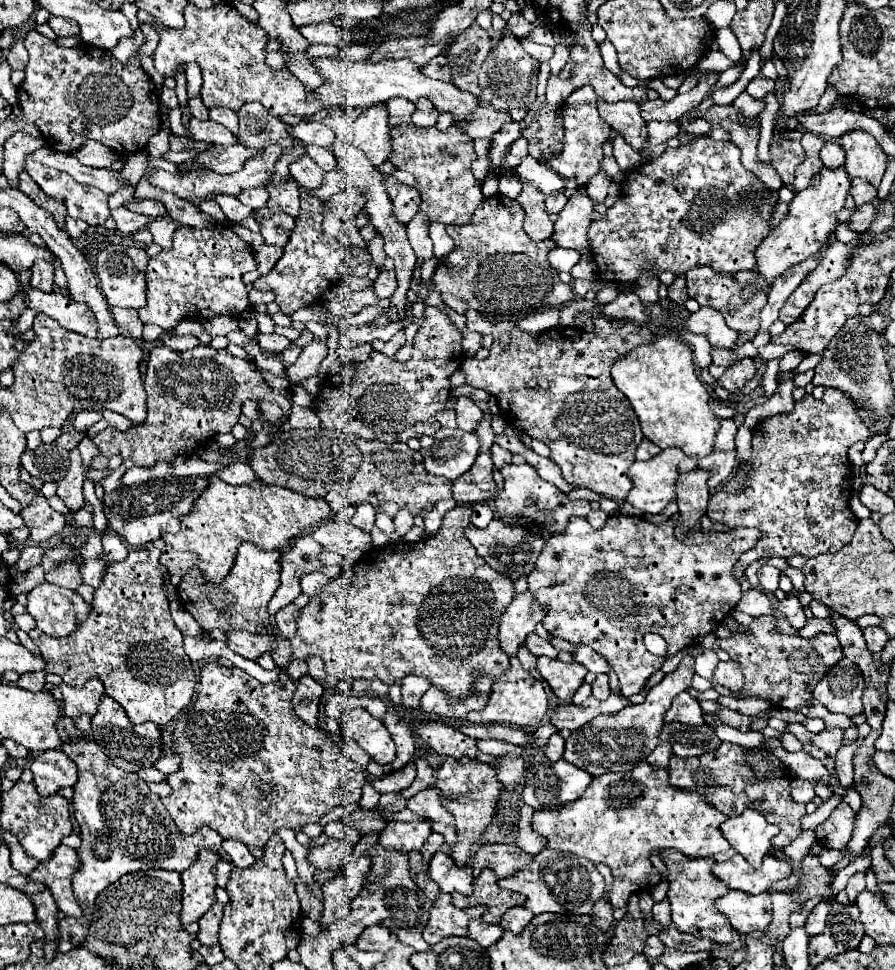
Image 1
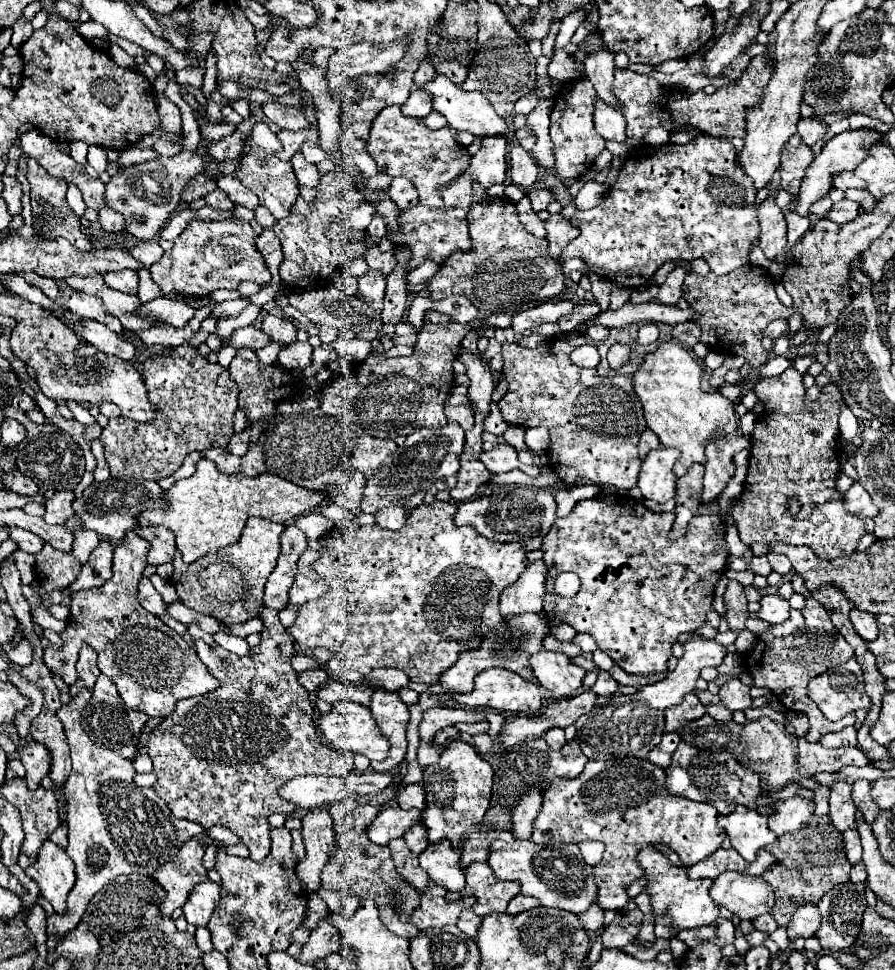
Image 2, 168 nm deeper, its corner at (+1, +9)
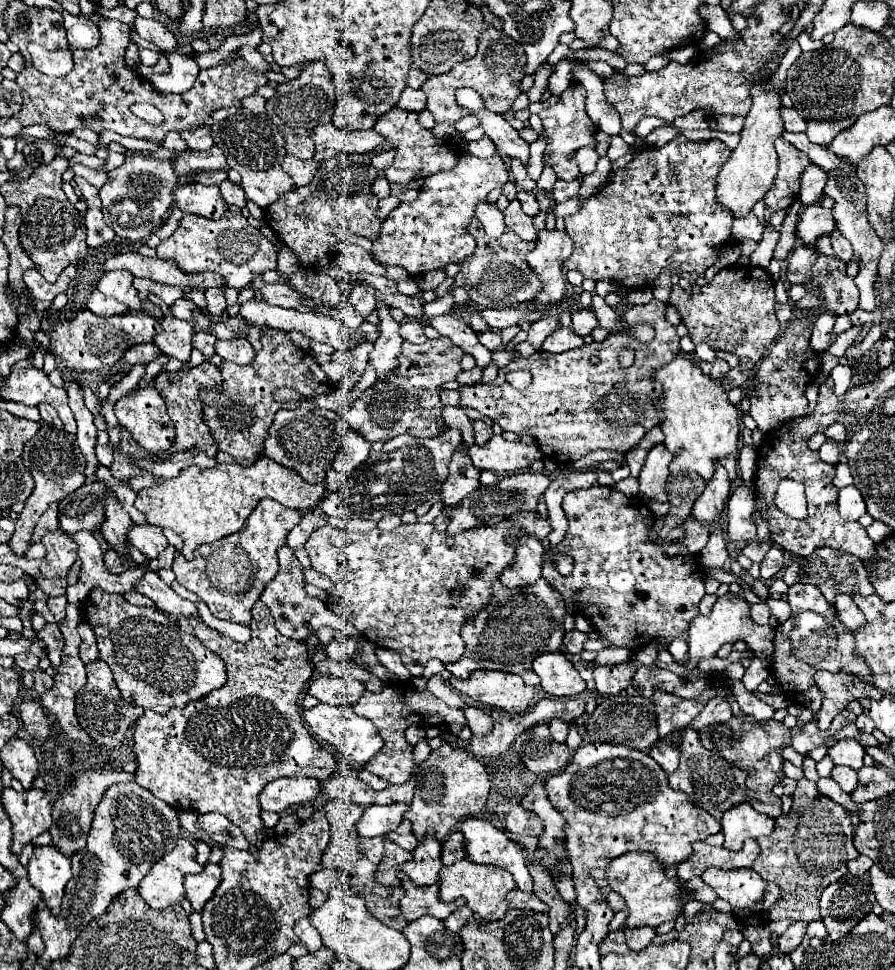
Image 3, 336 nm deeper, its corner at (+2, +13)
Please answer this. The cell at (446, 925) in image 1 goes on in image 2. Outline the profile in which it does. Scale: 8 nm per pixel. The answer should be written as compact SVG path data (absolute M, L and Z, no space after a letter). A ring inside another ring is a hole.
M429 884L425 892L421 892L421 904L411 912L409 920L419 928L443 928L447 924L455 924L461 910L471 908L475 898L461 898L453 904L445 902L445 888Z

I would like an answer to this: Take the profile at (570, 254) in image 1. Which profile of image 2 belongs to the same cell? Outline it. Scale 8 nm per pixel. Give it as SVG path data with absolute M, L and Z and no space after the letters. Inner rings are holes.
M703 134L697 136L697 138L693 138L691 142L687 142L687 144L683 144L683 146L669 142L669 144L663 144L663 146L647 146L647 144L645 144L645 146L633 148L633 150L629 152L629 156L627 156L623 168L621 168L619 176L617 176L617 182L615 182L613 188L607 192L605 200L603 200L599 206L591 208L591 210L577 210L575 216L571 218L571 224L573 224L575 228L579 228L579 236L577 236L573 242L569 242L569 246L565 246L565 250L563 250L563 260L581 258L581 260L587 264L587 268L589 268L591 272L595 272L595 274L607 278L609 282L613 282L613 284L617 284L617 286L625 286L625 288L645 288L647 282L653 278L653 274L657 272L659 266L663 266L665 262L675 262L675 260L687 260L687 262L691 262L691 260L703 258L703 260L709 264L711 272L717 274L717 276L729 274L731 270L749 264L749 250L751 250L755 244L759 244L759 222L757 222L757 206L755 206L755 194L757 194L757 190L755 190L753 182L749 182L749 176L737 166L735 156L737 156L737 152L733 150L733 146L731 146L729 142L725 142L725 140L721 140L721 138L703 136Z

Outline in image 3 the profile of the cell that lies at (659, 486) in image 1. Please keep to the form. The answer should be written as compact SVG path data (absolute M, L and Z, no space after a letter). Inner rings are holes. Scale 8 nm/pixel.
M656 444L644 462L644 468L640 472L640 494L644 494L650 500L668 502L666 496L666 480L668 480L668 464L674 460L674 454L666 450L664 444Z

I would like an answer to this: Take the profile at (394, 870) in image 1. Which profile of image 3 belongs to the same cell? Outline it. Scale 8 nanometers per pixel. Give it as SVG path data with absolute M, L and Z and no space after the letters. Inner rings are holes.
M330 800L324 804L324 812L328 814L328 822L330 822L330 842L322 854L322 866L326 870L336 870L336 872L342 872L344 876L348 876L352 892L360 894L366 900L370 914L376 920L380 920L382 924L386 924L394 930L402 930L408 924L398 906L400 898L404 896L404 890L382 886L374 880L376 866L380 864L380 860L384 856L384 838L360 838L356 832L356 822L362 818L364 806L356 806L352 802Z

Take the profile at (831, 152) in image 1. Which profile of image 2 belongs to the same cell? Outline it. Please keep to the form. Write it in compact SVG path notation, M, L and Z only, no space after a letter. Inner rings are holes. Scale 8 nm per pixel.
M801 118L797 124L797 134L803 138L803 142L807 146L813 146L815 142L823 140L827 134L827 126L823 126L821 122L813 120L813 118Z

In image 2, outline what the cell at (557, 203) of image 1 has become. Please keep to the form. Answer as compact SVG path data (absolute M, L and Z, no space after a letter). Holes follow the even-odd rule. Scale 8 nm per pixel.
M545 188L545 190L531 190L531 192L527 192L527 196L529 196L529 200L531 200L531 208L533 208L535 212L545 210L547 204L553 202L553 194L549 194L547 188Z

